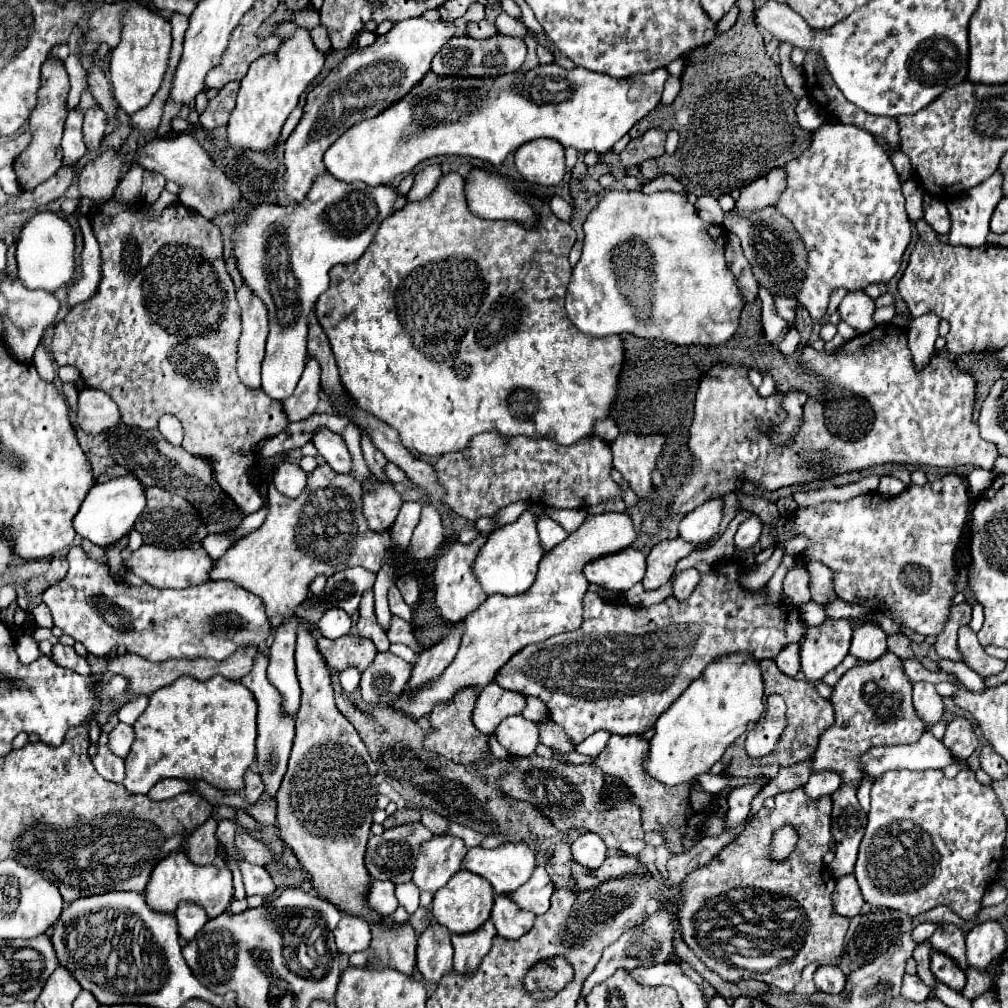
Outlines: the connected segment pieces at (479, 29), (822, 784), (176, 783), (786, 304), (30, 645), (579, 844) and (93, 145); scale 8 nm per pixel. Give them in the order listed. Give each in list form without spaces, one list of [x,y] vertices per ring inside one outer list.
[[[467,25],[467,35],[477,37],[477,39],[491,37],[495,35],[495,25]]]
[[[811,773],[809,781],[805,783],[805,793],[811,799],[819,799],[823,795],[831,795],[837,791],[837,785],[841,781],[837,781],[837,773]]]
[[[167,778],[155,784],[147,795],[149,795],[149,799],[159,801],[159,799],[175,797],[177,793],[191,791],[191,789],[193,789],[193,787],[191,787],[187,781],[183,781],[183,779]]]
[[[775,297],[775,309],[777,309],[777,313],[789,323],[789,325],[793,325],[795,323],[795,319],[797,319],[797,305],[799,305],[799,301],[797,299],[785,299],[785,297]]]
[[[27,633],[17,638],[15,650],[17,655],[21,657],[23,663],[31,663],[31,661],[35,661],[37,657],[41,657],[39,643],[35,641],[35,637]]]
[[[587,831],[583,835],[579,835],[573,845],[571,845],[571,853],[575,857],[577,863],[581,863],[583,867],[589,867],[589,869],[595,869],[597,865],[601,865],[601,861],[605,859],[607,855],[607,847],[605,843],[601,841],[599,835]]]
[[[97,105],[87,109],[85,121],[83,121],[83,143],[85,143],[87,151],[97,151],[101,147],[101,143],[105,139],[105,129],[107,129],[105,113],[101,113],[101,109],[97,109]]]

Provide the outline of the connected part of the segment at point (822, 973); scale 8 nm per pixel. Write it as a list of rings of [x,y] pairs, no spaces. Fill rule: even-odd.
[[[821,965],[815,971],[813,981],[823,993],[841,993],[845,989],[845,975],[837,965]]]

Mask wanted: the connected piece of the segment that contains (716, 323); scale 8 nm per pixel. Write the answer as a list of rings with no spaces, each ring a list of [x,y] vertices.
[[[627,189],[609,191],[589,213],[583,231],[583,255],[573,267],[565,295],[567,317],[581,333],[591,337],[631,333],[675,345],[723,345],[733,337],[745,303],[723,257],[727,235],[701,219],[689,197],[673,191],[651,195]]]

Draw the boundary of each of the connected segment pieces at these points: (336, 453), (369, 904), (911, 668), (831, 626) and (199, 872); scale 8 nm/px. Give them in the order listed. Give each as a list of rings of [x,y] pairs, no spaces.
[[[321,429],[313,437],[313,445],[317,447],[319,455],[325,457],[325,461],[331,465],[331,469],[335,469],[337,473],[345,473],[345,475],[351,473],[351,469],[353,469],[351,453],[349,453],[345,441],[337,433],[333,433],[329,429]]]
[[[373,879],[365,893],[365,907],[379,915],[391,915],[397,909],[395,883]]]
[[[909,657],[909,659],[901,659],[901,665],[903,665],[903,671],[905,675],[909,677],[911,683],[915,681],[929,681],[929,683],[941,683],[941,671],[927,671],[915,657]]]
[[[825,619],[821,625],[817,627],[807,627],[801,639],[801,671],[809,681],[821,681],[831,669],[835,669],[845,655],[849,653],[849,645],[851,645],[851,635],[853,635],[853,623],[849,619]]]
[[[175,851],[155,865],[143,895],[145,895],[145,903],[157,913],[175,913],[175,909],[181,901],[193,901],[193,903],[201,905],[213,919],[227,911],[229,901],[233,897],[231,871],[227,865],[221,865],[221,867],[193,865],[181,851]]]

